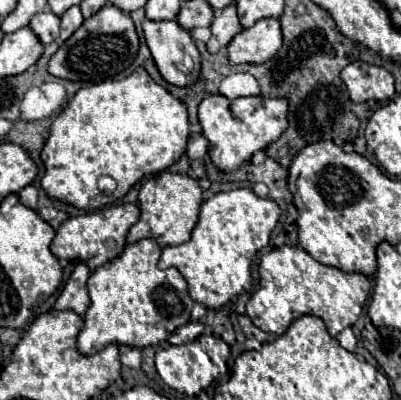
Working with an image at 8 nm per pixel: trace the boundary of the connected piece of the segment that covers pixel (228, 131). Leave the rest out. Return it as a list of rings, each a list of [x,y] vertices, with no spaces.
[[[207,95],[199,105],[199,123],[203,135],[209,139],[209,155],[215,167],[221,171],[233,171],[241,163],[249,161],[255,151],[265,149],[269,143],[279,139],[287,129],[289,103],[279,97],[239,97],[227,99],[225,95]]]

